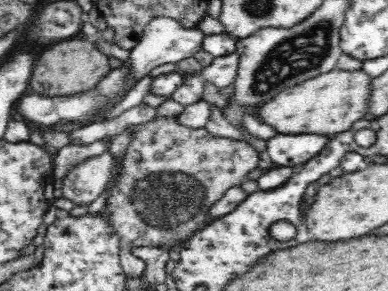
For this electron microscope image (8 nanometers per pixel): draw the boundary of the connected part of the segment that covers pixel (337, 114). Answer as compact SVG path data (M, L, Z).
M335 68L278 93L273 99L257 107L253 113L262 123L269 125L280 135L333 136L350 130L354 123L361 123L366 115L370 87L372 78L366 76L361 69L343 71Z

